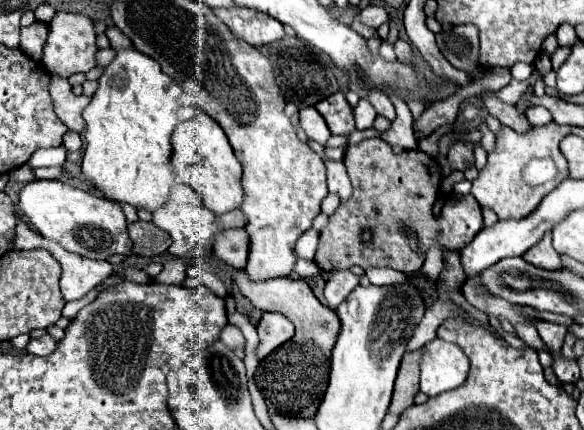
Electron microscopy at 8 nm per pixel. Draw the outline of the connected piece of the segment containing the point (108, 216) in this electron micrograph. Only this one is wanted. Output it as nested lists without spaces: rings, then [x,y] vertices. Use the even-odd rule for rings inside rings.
[[[31,180],[19,192],[19,208],[35,232],[39,232],[43,238],[59,242],[67,252],[93,260],[107,260],[113,254],[123,254],[127,258],[133,256],[127,220],[117,202],[59,180]]]

